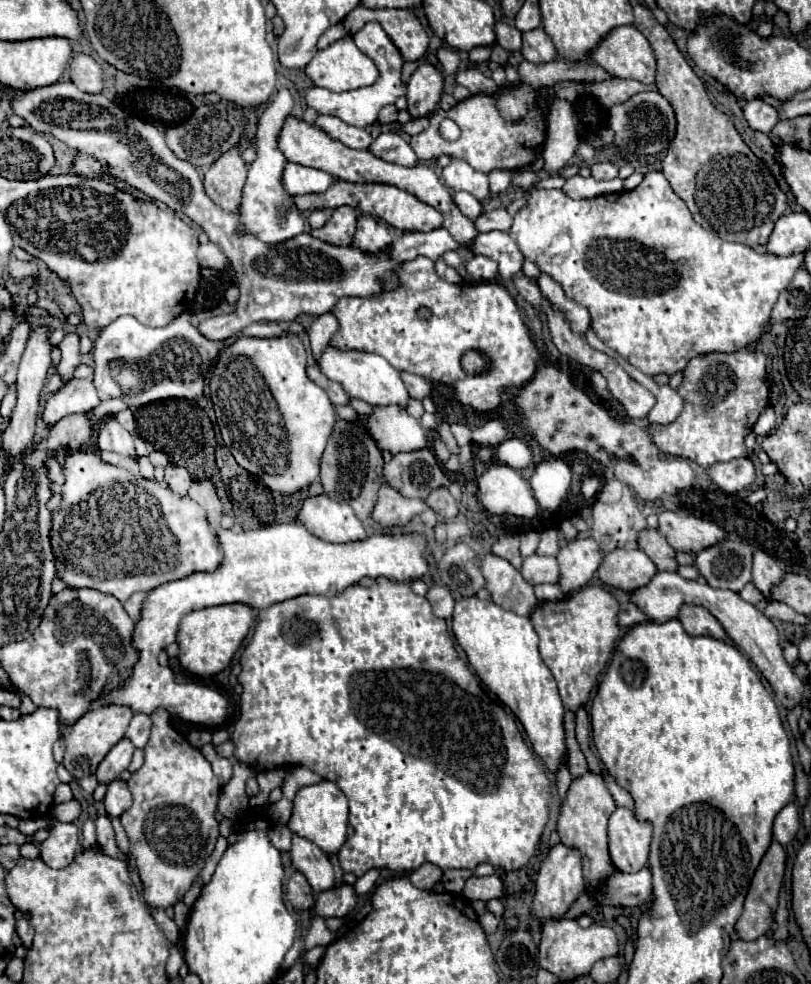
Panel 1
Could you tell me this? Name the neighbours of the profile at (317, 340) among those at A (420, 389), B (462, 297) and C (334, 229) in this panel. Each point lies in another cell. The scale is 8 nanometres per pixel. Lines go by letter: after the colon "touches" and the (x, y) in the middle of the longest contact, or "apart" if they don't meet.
A: apart
B: touches (338, 325)
C: apart

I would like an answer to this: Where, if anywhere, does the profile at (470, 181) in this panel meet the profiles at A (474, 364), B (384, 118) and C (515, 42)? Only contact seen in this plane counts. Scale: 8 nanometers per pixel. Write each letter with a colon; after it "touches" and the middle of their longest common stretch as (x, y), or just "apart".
A: apart
B: apart
C: apart

